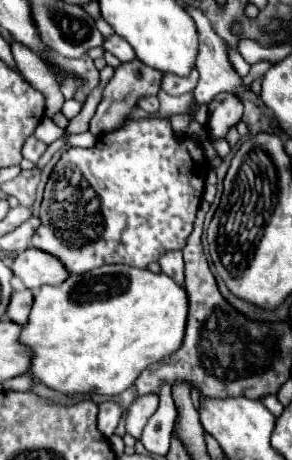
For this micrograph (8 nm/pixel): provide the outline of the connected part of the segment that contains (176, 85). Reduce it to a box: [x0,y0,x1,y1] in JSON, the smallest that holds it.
[162,68,198,96]

